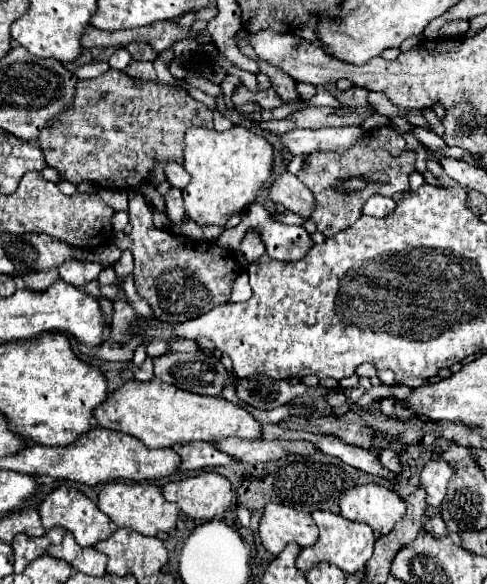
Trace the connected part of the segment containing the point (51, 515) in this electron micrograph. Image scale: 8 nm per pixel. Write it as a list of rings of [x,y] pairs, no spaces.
[[[58,487],[54,489],[44,503],[40,505],[40,517],[42,517],[42,527],[50,531],[52,527],[64,527],[66,531],[74,533],[76,541],[80,547],[94,547],[96,543],[104,541],[110,537],[112,527],[110,527],[110,517],[104,515],[96,503],[92,503],[84,493],[72,487]]]

